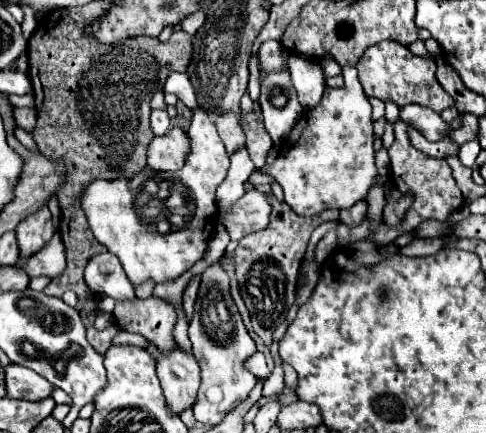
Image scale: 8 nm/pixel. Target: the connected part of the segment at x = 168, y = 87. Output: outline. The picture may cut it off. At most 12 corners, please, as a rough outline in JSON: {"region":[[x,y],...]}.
{"region":[[172,73],[164,93],[174,93],[188,109],[198,109],[186,73]]}

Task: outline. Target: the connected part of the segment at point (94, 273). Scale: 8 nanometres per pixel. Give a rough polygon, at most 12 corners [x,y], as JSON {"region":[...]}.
{"region":[[112,253],[92,257],[88,287],[116,301],[134,301],[134,286]]}

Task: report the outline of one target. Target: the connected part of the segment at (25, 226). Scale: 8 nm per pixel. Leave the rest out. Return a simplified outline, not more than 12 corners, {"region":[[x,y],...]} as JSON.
{"region":[[48,207],[16,227],[20,259],[38,253],[54,235]]}

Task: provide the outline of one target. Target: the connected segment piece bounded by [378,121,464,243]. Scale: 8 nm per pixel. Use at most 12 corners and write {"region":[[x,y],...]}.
{"region":[[404,121],[388,149],[390,177],[414,203],[400,227],[382,225],[388,243],[426,219],[464,205],[452,169],[408,141]]}

